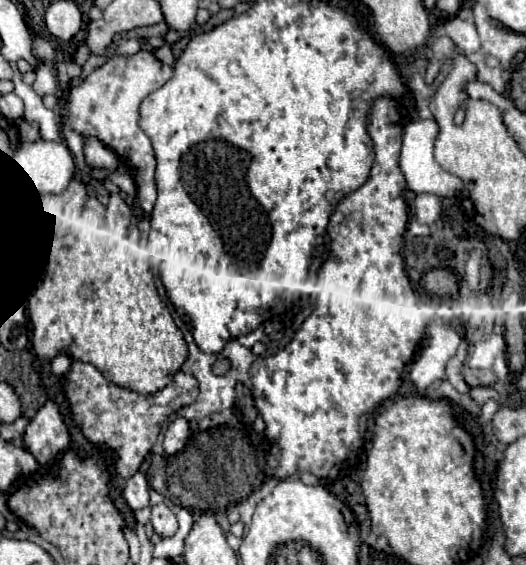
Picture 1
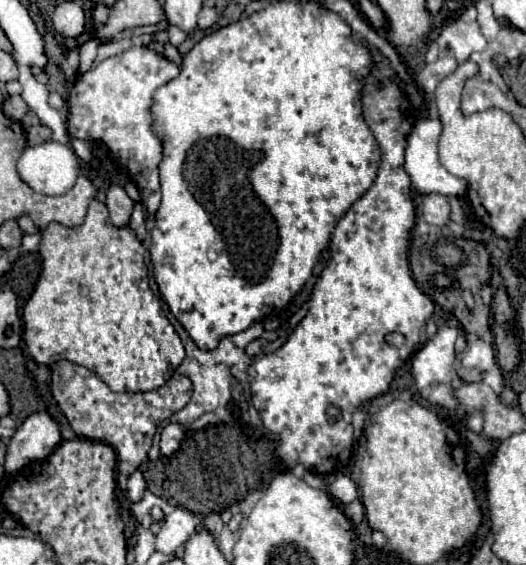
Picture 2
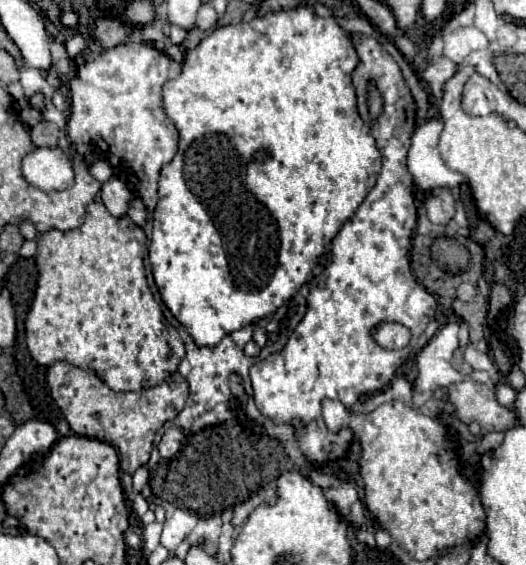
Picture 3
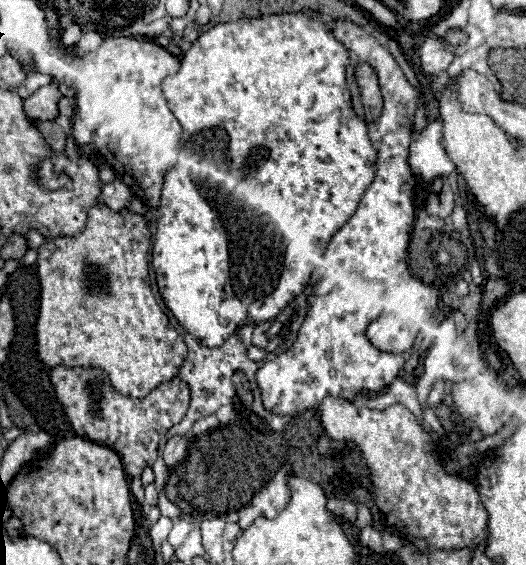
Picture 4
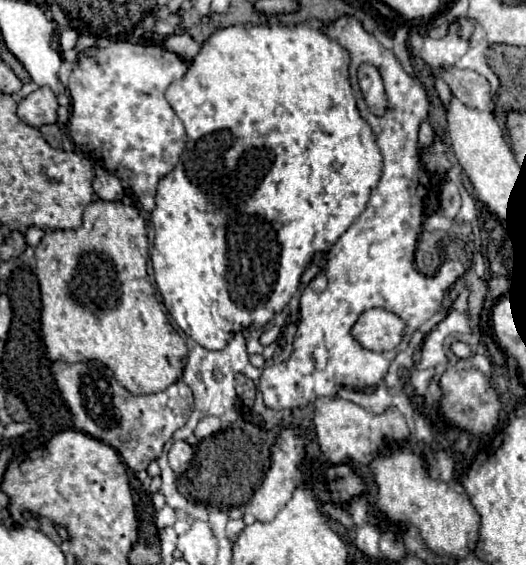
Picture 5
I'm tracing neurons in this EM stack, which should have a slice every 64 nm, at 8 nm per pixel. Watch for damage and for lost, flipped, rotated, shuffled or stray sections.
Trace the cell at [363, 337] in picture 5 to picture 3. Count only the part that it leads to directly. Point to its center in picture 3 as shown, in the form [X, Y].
[392, 336]

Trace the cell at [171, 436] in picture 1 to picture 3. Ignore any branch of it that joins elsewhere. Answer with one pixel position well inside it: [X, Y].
[173, 440]

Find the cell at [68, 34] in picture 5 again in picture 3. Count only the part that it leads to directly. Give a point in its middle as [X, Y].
[75, 46]

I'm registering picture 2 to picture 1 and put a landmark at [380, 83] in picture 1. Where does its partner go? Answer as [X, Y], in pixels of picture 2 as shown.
[385, 84]

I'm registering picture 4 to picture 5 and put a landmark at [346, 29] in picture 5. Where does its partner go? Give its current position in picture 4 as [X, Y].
[341, 25]

